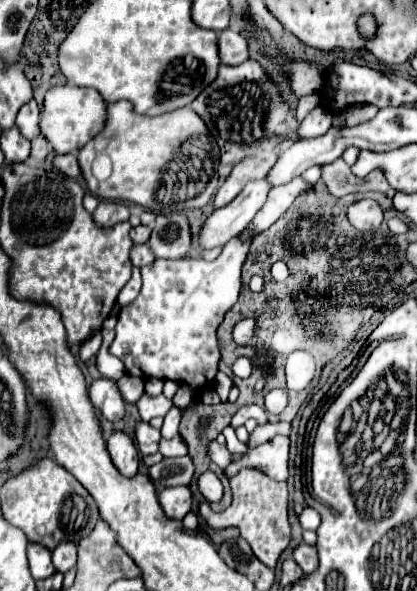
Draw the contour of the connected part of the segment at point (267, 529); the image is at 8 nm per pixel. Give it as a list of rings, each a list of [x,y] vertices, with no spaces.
[[[243,469],[237,477],[231,479],[231,491],[233,491],[233,501],[221,516],[218,516],[210,504],[204,501],[199,504],[200,517],[214,529],[225,529],[229,525],[237,527],[241,537],[251,545],[255,557],[273,569],[281,551],[289,545],[291,537],[289,519],[287,519],[287,501],[289,501],[287,483],[273,481],[257,469]]]

